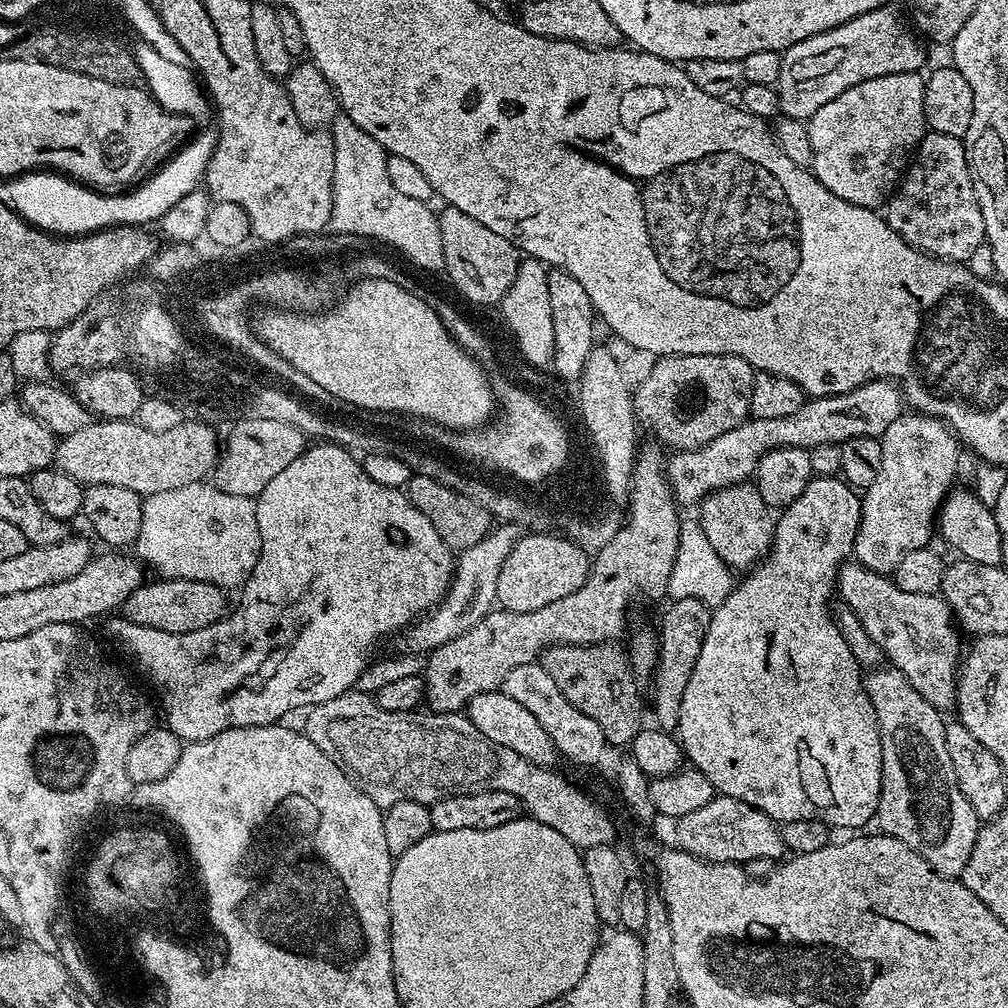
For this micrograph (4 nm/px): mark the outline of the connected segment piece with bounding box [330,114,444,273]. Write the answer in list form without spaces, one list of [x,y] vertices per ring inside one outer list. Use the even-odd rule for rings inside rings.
[[[337,115],[330,125],[330,135],[334,142],[331,231],[381,240],[394,251],[401,252],[410,263],[428,272],[439,273],[444,267],[444,255],[437,213],[431,212],[428,204],[404,196],[390,186],[390,178],[386,175],[389,153],[370,138],[366,130],[354,126],[349,116]]]

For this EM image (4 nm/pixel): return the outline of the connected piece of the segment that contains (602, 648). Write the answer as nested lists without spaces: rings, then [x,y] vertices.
[[[619,643],[553,644],[540,654],[540,665],[554,678],[558,690],[566,694],[570,706],[578,706],[586,718],[594,718],[604,735],[605,745],[631,745],[640,733],[640,688],[638,677],[628,662],[627,651]]]

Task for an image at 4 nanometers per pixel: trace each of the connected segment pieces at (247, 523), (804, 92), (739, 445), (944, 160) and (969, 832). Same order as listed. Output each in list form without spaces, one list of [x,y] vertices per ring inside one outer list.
[[[201,482],[178,486],[178,490],[162,490],[162,494],[144,500],[142,530],[134,552],[149,569],[156,571],[157,577],[201,580],[236,590],[258,562],[261,546],[255,499],[226,494],[211,482]]]
[[[888,6],[875,8],[866,14],[856,16],[842,26],[831,28],[822,34],[811,36],[784,49],[782,74],[778,85],[781,113],[794,120],[804,120],[812,117],[826,102],[838,98],[838,94],[850,90],[852,84],[866,82],[870,78],[878,78],[886,74],[920,72],[926,64],[925,49],[923,47],[920,49],[921,41],[918,39],[917,33],[907,23],[904,25],[900,21],[899,14],[891,12],[890,8]]]
[[[867,380],[849,392],[833,396],[805,399],[794,414],[786,418],[749,418],[734,430],[726,430],[714,442],[692,452],[673,451],[666,460],[666,479],[677,505],[699,505],[704,497],[717,488],[745,483],[755,477],[756,467],[763,456],[774,448],[806,448],[826,444],[841,444],[850,438],[883,436],[886,426],[902,415],[905,405],[899,387],[890,380]]]
[[[931,130],[925,131],[898,187],[887,201],[887,208],[886,219],[890,230],[897,232],[909,246],[917,248],[926,256],[938,260],[968,262],[968,259],[985,243],[982,210],[974,194],[974,182],[970,178],[964,142],[959,136],[938,134]]]
[[[877,666],[863,681],[880,726],[882,746],[882,786],[875,823],[880,823],[883,835],[910,846],[941,876],[959,877],[982,822],[974,814],[974,806],[966,802],[966,794],[958,790],[946,751],[945,717],[896,668]]]

